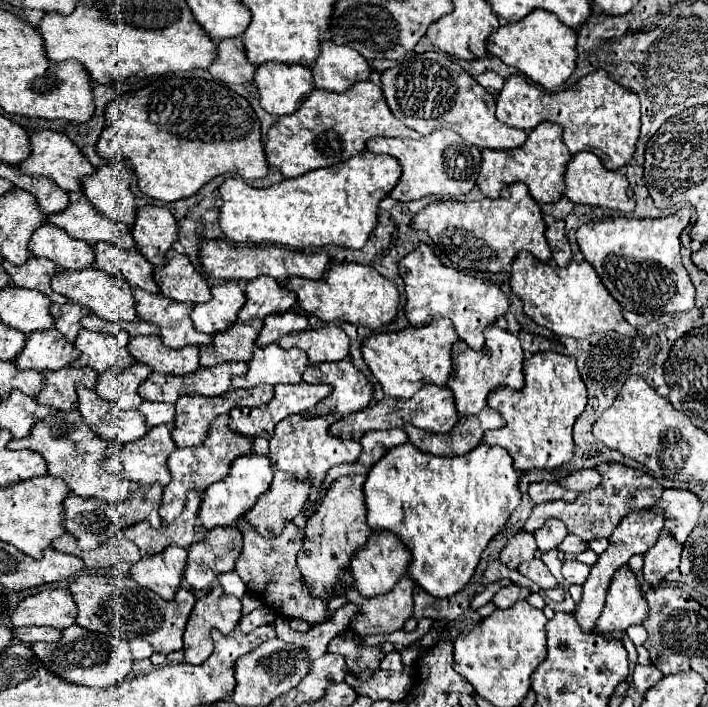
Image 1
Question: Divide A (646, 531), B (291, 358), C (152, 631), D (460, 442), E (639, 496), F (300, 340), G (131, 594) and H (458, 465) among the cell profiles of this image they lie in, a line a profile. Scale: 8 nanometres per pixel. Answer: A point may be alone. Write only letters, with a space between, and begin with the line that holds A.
A
B
C G
D
E
F
H

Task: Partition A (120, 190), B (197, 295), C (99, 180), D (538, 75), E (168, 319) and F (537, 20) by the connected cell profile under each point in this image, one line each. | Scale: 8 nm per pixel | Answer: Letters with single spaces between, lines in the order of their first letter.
A C
B
D F
E

